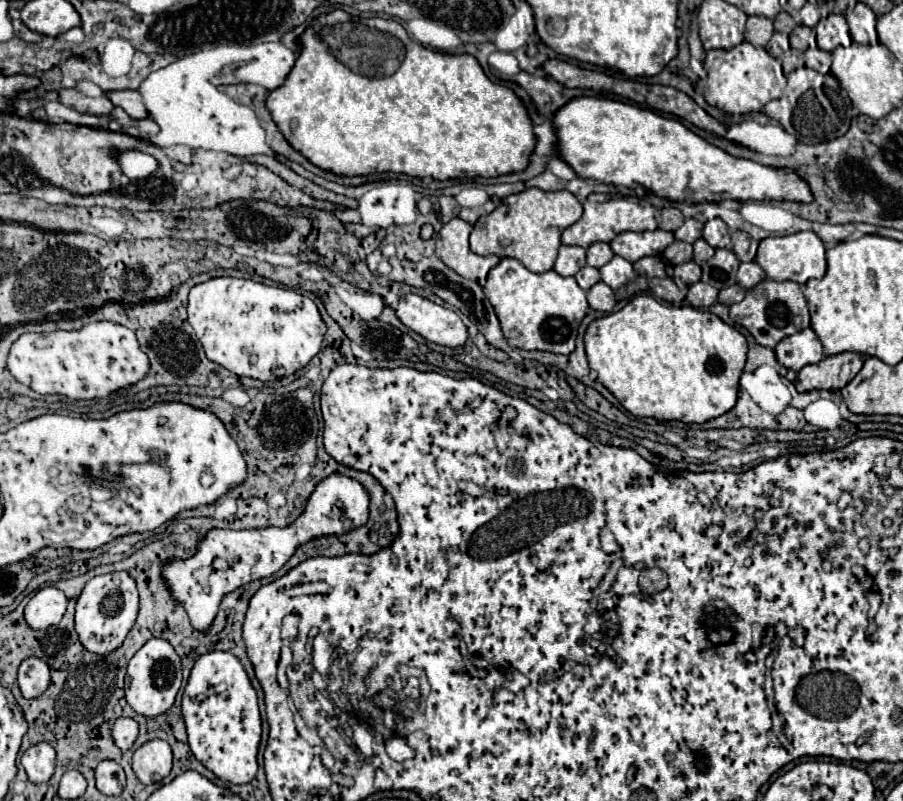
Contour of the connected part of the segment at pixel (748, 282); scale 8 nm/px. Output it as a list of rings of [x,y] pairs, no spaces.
[[[756,261],[740,263],[740,269],[738,269],[738,273],[736,273],[738,285],[742,285],[744,289],[752,289],[752,287],[758,285],[762,279],[766,279],[766,273],[762,271],[762,267],[760,267]]]

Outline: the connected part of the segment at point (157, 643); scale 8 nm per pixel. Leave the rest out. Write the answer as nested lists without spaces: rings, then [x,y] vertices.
[[[150,639],[128,663],[124,695],[126,695],[128,705],[138,715],[156,717],[156,715],[166,713],[174,705],[180,683],[182,683],[182,665],[174,647],[164,639]]]

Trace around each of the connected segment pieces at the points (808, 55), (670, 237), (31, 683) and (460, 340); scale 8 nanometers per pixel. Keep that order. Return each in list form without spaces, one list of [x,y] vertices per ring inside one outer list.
[[[818,47],[814,49],[808,49],[804,53],[804,59],[806,59],[806,67],[818,71],[818,73],[830,73],[830,63],[832,63],[832,55],[828,51],[822,51]]]
[[[642,231],[642,233],[620,233],[612,243],[612,251],[624,259],[628,259],[630,263],[646,257],[646,255],[660,255],[670,243],[674,241],[674,233],[672,231]]]
[[[28,657],[18,667],[18,687],[26,699],[38,697],[50,685],[50,669],[38,657]]]
[[[414,293],[400,299],[396,315],[406,327],[444,347],[460,347],[468,339],[462,319],[452,309],[436,305]]]

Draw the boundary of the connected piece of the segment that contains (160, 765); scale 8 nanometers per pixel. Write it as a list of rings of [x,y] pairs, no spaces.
[[[154,739],[136,749],[132,759],[134,775],[144,783],[152,785],[162,781],[172,769],[172,749],[166,741]]]

